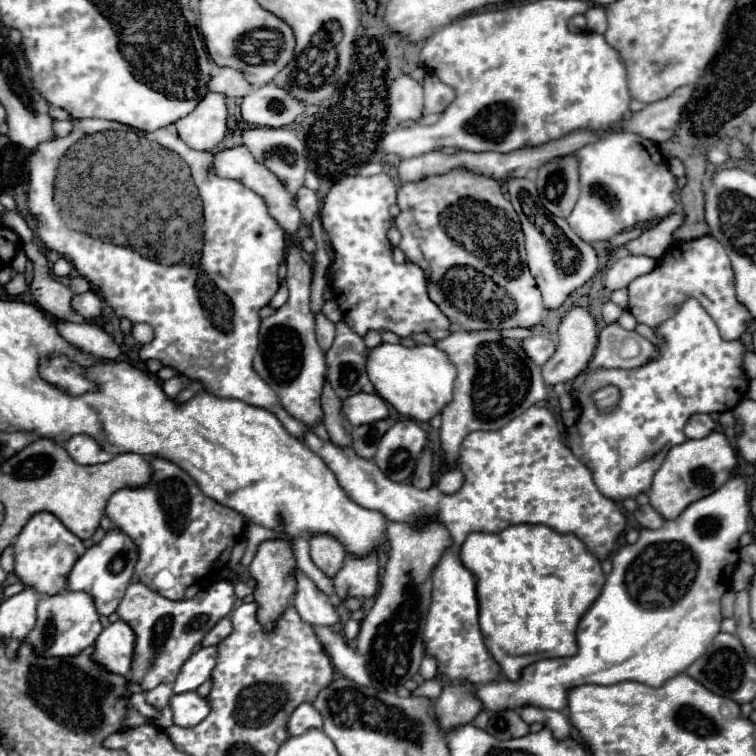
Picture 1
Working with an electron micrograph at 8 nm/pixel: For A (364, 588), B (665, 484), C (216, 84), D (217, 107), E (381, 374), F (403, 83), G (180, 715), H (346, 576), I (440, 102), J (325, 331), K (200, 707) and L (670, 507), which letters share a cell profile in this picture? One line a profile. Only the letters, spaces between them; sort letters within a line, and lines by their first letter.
A H
B L
C
D
E
F
G K
I
J

